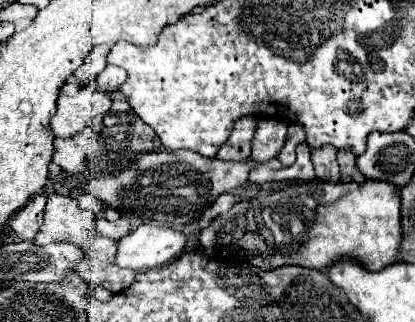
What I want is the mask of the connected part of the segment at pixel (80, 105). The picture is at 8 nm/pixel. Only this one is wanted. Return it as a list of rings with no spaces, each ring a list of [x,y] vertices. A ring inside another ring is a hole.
[[[93,84],[79,88],[75,96],[61,94],[57,100],[57,112],[49,122],[49,130],[57,138],[75,136],[83,130],[95,116],[107,114],[111,107],[111,98],[99,92]]]

